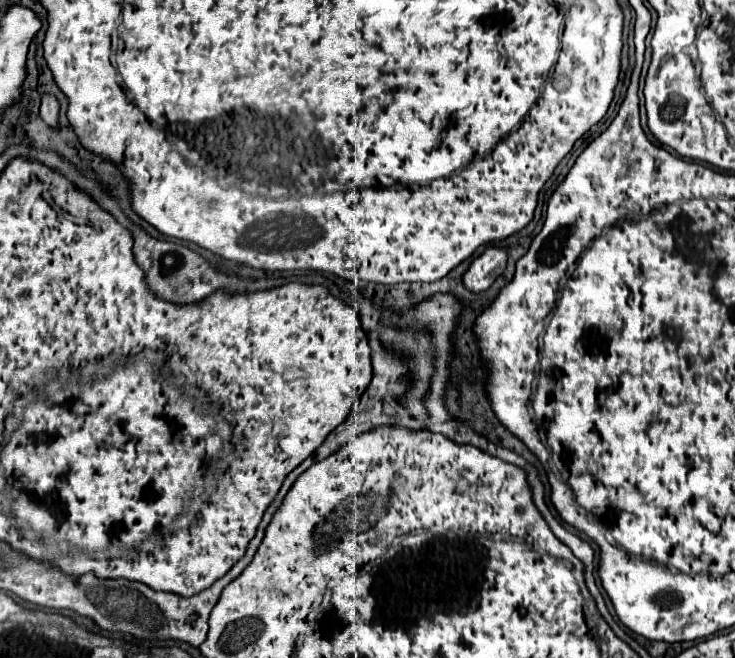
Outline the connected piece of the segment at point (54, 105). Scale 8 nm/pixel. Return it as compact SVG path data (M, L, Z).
M43 94L43 100L41 100L41 118L51 128L59 130L59 102L57 102L55 96Z

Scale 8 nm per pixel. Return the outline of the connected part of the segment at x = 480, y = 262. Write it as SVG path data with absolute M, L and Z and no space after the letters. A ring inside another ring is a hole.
M487 248L479 258L473 260L469 270L463 274L463 286L469 292L483 292L487 290L499 274L503 274L507 264L507 250L505 248Z

